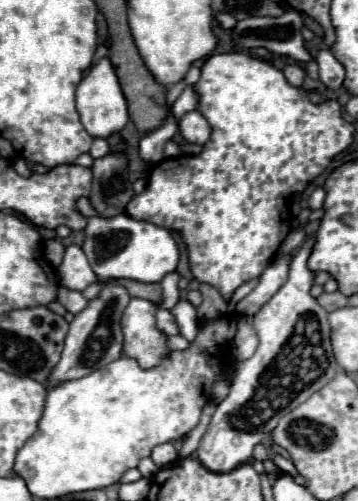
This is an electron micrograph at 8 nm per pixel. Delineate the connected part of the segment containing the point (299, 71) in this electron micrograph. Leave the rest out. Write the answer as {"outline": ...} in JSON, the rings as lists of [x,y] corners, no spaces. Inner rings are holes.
{"outline":[[[287,64],[287,66],[283,68],[283,74],[285,74],[285,78],[287,78],[289,84],[293,84],[293,86],[301,86],[301,84],[303,84],[305,70],[303,70],[299,64]]]}

